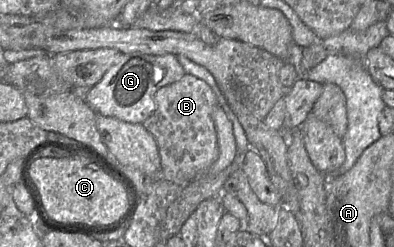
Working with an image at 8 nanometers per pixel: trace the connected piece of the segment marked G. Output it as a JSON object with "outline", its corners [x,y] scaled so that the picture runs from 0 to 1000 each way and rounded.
{"outline":[[[307,215],[302,243],[226,360],[216,409],[246,462],[327,498],[363,498],[393,445],[398,364],[452,328],[467,300],[470,283],[442,219]]]}

